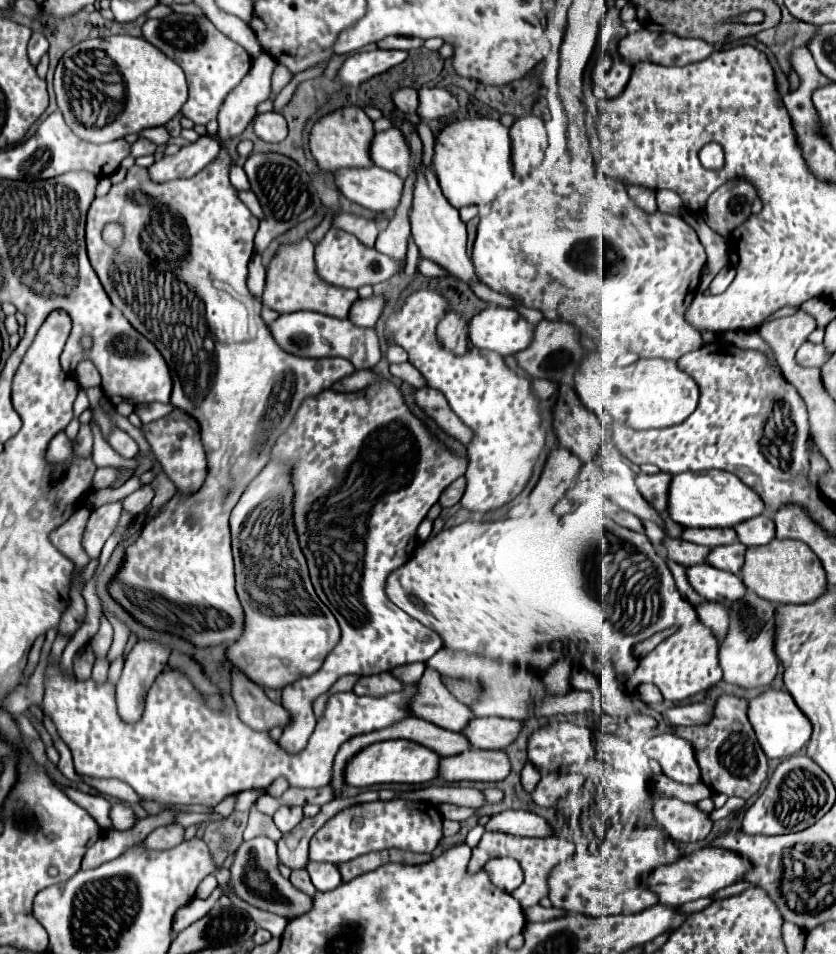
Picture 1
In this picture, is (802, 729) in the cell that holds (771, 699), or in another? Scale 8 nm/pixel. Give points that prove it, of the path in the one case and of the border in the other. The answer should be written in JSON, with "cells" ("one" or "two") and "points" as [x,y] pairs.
{"cells":"one","points":[[782,719]]}

